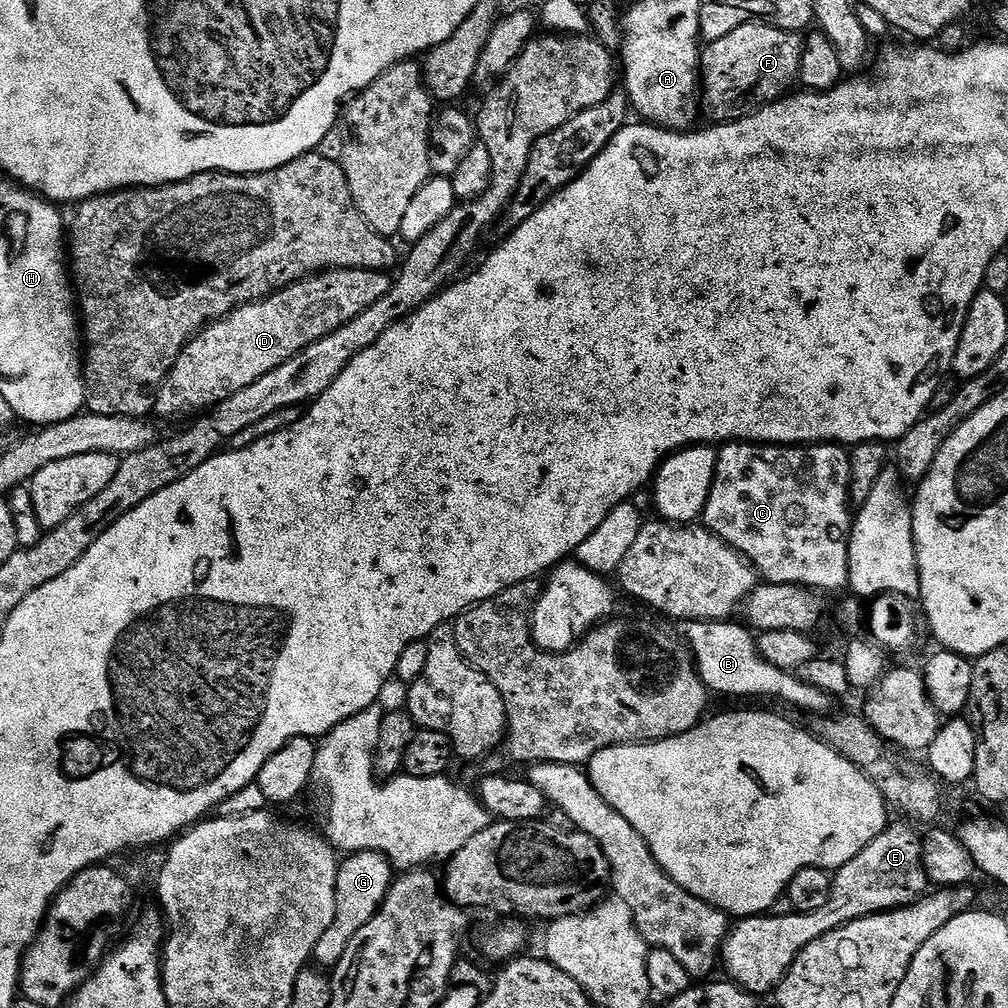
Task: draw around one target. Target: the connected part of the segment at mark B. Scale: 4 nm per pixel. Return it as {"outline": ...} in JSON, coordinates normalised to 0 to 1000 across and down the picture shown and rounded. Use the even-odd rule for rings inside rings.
{"outline":[[[681,615],[677,619],[680,631],[678,634],[685,644],[685,651],[688,656],[690,668],[694,670],[694,675],[703,688],[710,689],[711,687],[714,690],[743,690],[746,694],[775,694],[776,697],[783,698],[784,701],[791,702],[794,706],[817,706],[813,708],[821,708],[826,705],[826,691],[822,690],[820,687],[804,681],[793,670],[760,657],[754,651],[747,628],[737,618],[734,618],[735,620],[726,618],[710,615]]]}

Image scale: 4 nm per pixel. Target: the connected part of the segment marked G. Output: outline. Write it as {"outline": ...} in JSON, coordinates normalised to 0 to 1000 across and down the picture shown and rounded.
{"outline":[[[351,845],[344,850],[345,853],[336,858],[333,863],[333,906],[331,915],[315,931],[312,945],[313,955],[326,956],[332,958],[336,956],[347,931],[371,911],[371,907],[379,899],[379,895],[391,872],[391,862],[389,854],[384,853],[377,845]]]}

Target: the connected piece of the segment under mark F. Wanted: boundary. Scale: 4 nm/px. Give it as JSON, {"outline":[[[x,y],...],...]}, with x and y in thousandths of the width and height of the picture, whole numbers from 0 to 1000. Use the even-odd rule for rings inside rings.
{"outline":[[[743,22],[732,26],[732,30],[724,30],[716,38],[705,41],[697,49],[692,61],[692,103],[706,121],[735,119],[750,108],[775,98],[783,90],[787,82],[791,82],[794,73],[794,54],[796,40],[789,31],[781,28],[769,28],[761,22]]]}

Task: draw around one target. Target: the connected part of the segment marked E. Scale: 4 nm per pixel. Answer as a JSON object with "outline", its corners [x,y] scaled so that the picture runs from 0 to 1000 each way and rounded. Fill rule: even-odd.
{"outline":[[[895,817],[880,818],[878,823],[867,831],[859,839],[855,846],[845,851],[839,859],[829,863],[826,868],[824,883],[821,894],[814,902],[799,906],[786,906],[783,909],[767,909],[755,907],[735,912],[734,917],[725,922],[718,930],[717,938],[712,945],[716,953],[716,960],[722,963],[721,971],[731,979],[737,980],[740,984],[755,986],[754,984],[765,985],[770,977],[777,972],[783,957],[790,951],[796,941],[804,935],[811,934],[823,923],[830,922],[833,918],[842,917],[843,914],[853,910],[864,909],[867,906],[881,905],[883,902],[896,901],[901,897],[908,896],[919,884],[921,872],[916,860],[916,836],[910,831],[907,824]]]}

